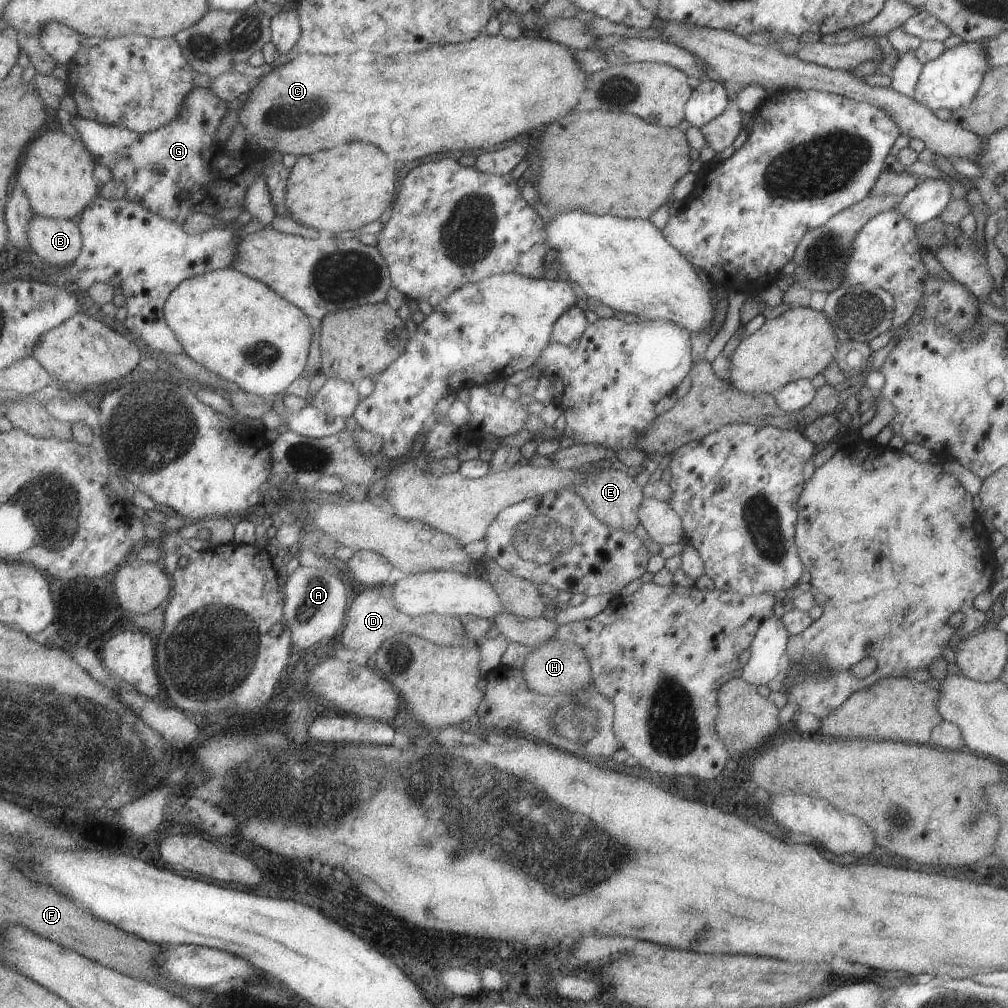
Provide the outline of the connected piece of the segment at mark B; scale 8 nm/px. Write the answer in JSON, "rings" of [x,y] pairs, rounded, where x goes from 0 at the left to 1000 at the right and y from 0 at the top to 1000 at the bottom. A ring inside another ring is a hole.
{"rings":[[[34,213],[29,218],[31,248],[61,268],[75,260],[82,248],[79,223],[72,218]]]}

